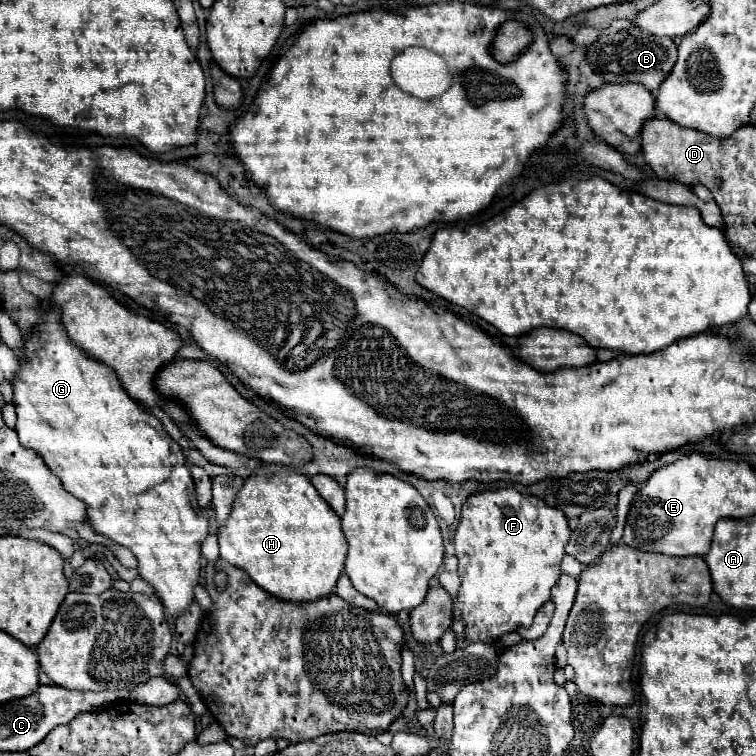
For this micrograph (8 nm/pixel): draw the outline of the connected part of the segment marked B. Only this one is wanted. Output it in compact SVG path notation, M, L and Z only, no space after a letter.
M633 27L619 33L603 33L597 43L589 45L587 59L607 83L643 83L649 91L657 91L677 61L677 43L675 39L653 37Z

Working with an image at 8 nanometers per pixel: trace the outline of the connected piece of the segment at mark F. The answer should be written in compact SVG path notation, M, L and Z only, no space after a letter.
M497 489L471 495L463 503L461 523L455 531L455 549L459 559L461 589L453 607L453 623L457 649L469 643L493 643L505 633L513 633L517 627L529 627L535 613L551 599L551 587L557 583L561 571L561 559L569 541L567 517L561 509L545 505L535 496L519 493L515 489Z

